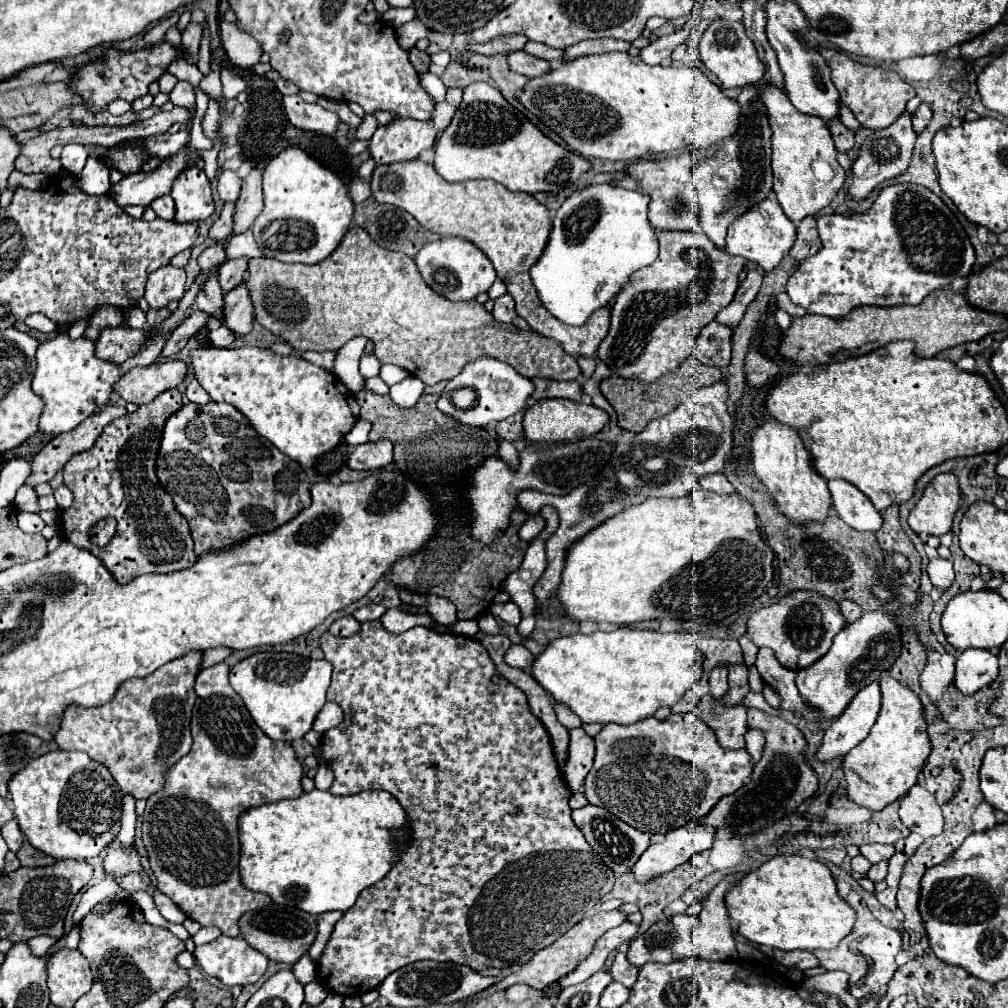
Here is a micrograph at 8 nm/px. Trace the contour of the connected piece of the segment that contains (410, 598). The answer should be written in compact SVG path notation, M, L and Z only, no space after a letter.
M400 589L400 599L406 605L412 607L422 607L430 613L432 619L436 619L436 623L442 625L452 625L458 621L456 617L456 607L452 605L452 601L444 599L444 597L436 597L436 595L414 595L410 591Z

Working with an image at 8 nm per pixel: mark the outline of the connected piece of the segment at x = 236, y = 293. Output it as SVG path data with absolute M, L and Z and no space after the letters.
M244 281L232 289L226 295L226 305L224 305L224 325L228 325L236 337L242 337L252 331L254 323L254 305L248 293L248 287Z

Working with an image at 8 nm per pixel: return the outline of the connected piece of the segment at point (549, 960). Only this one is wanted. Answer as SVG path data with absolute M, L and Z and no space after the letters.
M602 911L602 913L596 913L596 915L592 915L592 917L582 919L582 921L576 923L570 931L566 931L560 939L556 939L552 945L540 949L526 965L522 965L518 971L506 975L498 985L492 985L492 987L490 987L488 991L484 991L482 995L490 995L490 993L494 993L494 991L508 989L508 987L514 985L514 983L526 983L526 985L530 985L530 987L534 987L534 989L544 989L544 987L548 987L550 983L554 983L554 981L558 981L560 977L564 977L566 973L570 973L570 969L576 969L576 967L592 953L596 939L600 939L608 929L622 925L624 921L626 921L626 913L620 913L620 911L606 911L606 913Z

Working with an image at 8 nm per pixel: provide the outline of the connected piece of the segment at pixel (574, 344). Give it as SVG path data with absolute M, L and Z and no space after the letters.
M418 159L376 167L370 185L372 197L378 203L390 203L408 211L424 229L442 237L464 237L480 247L482 253L492 261L498 277L506 283L508 293L514 297L516 313L524 317L536 333L558 341L570 355L592 357L596 353L600 341L610 329L610 307L592 313L584 325L570 327L560 325L560 321L556 321L556 317L552 317L544 305L540 305L540 297L536 297L530 267L540 259L540 253L544 253L544 245L548 243L552 231L550 211L546 205L538 203L528 193L512 193L504 185L490 179L448 183L432 165Z

